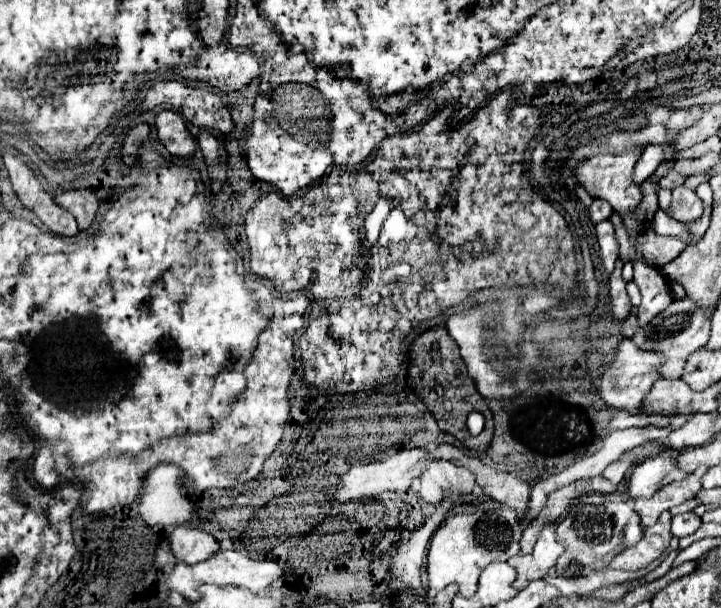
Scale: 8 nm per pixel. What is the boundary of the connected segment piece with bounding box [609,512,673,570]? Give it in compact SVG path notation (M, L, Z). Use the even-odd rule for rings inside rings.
M663 512L651 528L645 528L643 540L637 546L625 548L621 554L617 554L611 560L609 568L641 570L647 564L651 564L655 558L659 558L669 548L671 538L673 538L673 534L671 534L671 514Z

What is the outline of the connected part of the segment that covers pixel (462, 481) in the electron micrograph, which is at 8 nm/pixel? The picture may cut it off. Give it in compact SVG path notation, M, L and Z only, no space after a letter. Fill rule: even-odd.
M447 460L429 462L425 474L421 476L421 498L429 504L439 504L447 492L455 498L465 498L475 486L475 476L461 466Z

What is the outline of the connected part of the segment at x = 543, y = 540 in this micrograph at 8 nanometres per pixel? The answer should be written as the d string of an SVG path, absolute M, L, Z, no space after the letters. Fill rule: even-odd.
M545 526L535 544L535 550L531 554L513 556L509 560L509 564L517 570L517 580L513 582L513 586L517 590L523 590L529 582L543 578L549 572L549 568L555 566L557 558L563 554L563 550L565 548L555 540L553 526Z

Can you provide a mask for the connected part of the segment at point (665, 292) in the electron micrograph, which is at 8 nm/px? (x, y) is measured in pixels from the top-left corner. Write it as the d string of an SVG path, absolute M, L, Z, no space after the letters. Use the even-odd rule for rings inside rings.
M635 260L633 268L635 268L633 280L643 296L637 318L639 318L639 326L647 326L659 312L663 312L673 302L673 296L669 290L669 282L667 278L663 278L661 270L647 266L641 260Z

